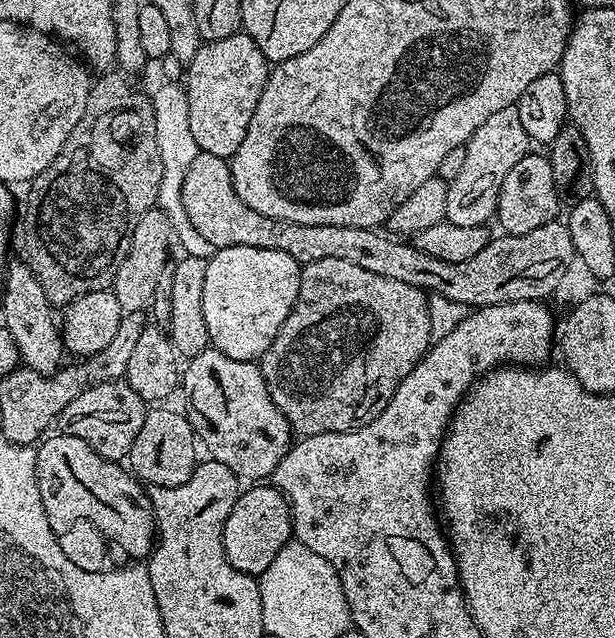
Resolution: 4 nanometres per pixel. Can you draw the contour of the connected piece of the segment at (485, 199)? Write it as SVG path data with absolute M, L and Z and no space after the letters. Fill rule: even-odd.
M516 106L499 109L499 113L491 113L491 117L487 117L487 121L483 121L483 125L475 129L475 133L464 148L463 165L459 168L459 173L453 179L448 180L445 218L455 225L485 225L490 222L488 219L492 220L497 214L499 189L503 189L503 180L507 178L507 173L511 173L515 161L523 161L523 157L531 151L531 140L523 129L523 121L519 118Z

